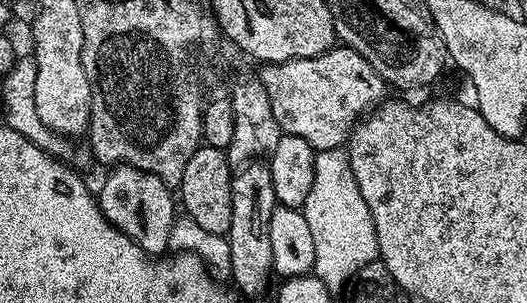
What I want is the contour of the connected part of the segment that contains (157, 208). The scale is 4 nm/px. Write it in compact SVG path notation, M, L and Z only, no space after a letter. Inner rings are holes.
M117 165L97 189L99 210L114 229L119 229L133 241L141 251L152 255L163 255L169 249L169 235L177 218L177 197L172 186L166 185L157 175L141 171L137 167Z

